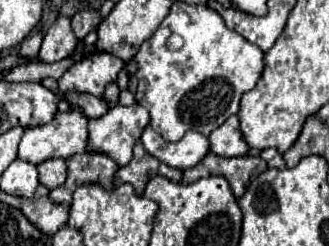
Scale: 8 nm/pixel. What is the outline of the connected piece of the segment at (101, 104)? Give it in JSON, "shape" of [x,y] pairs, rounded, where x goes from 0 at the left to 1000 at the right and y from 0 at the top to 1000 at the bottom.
{"shape":[[[207,374],[207,382],[201,382],[201,407],[207,407],[213,423],[249,431],[249,439],[255,439],[255,463],[261,463],[267,480],[304,480],[304,472],[328,447],[316,398],[292,398],[292,390],[267,390],[267,382]]]}

